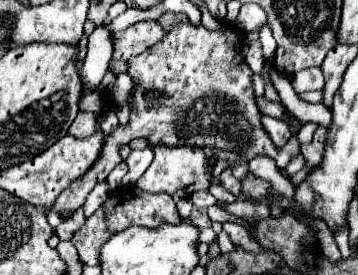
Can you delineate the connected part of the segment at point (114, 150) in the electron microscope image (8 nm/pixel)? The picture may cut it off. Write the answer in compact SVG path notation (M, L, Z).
M188 21L176 23L172 29L166 29L164 37L154 43L150 49L146 49L140 55L134 55L128 59L128 75L132 77L134 89L130 95L130 119L126 125L118 125L110 135L106 135L106 145L102 151L102 157L94 161L94 169L86 173L86 177L78 177L70 189L64 189L56 203L52 205L54 211L72 211L80 209L86 195L92 191L92 187L100 181L106 181L108 173L122 161L120 147L128 145L132 139L148 139L150 145L166 145L166 147L178 147L178 145L190 145L190 147L208 147L208 149L224 149L242 155L246 161L266 155L276 161L278 169L284 169L292 155L300 151L300 143L296 137L290 139L286 147L276 147L268 133L262 127L260 121L260 109L256 105L254 87L252 87L252 71L242 55L242 43L244 33L240 29L234 29L230 23L222 23L224 31L208 31L204 25L192 25Z

